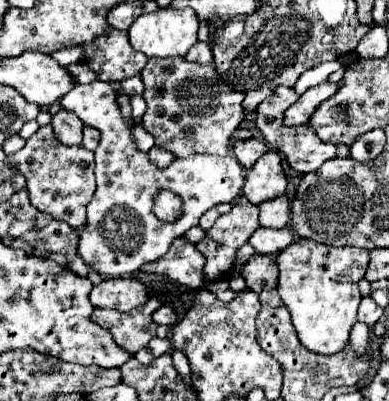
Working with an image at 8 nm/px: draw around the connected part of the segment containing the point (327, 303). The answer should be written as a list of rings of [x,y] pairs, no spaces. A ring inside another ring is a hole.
[[[296,239],[292,245],[288,245],[286,251],[280,251],[276,257],[280,275],[278,275],[278,295],[286,303],[290,315],[292,315],[292,325],[298,333],[300,343],[320,355],[332,355],[338,353],[350,335],[352,325],[356,323],[356,309],[362,301],[360,291],[358,291],[358,281],[364,277],[366,267],[368,267],[368,251],[360,247],[326,247],[310,239]]]

